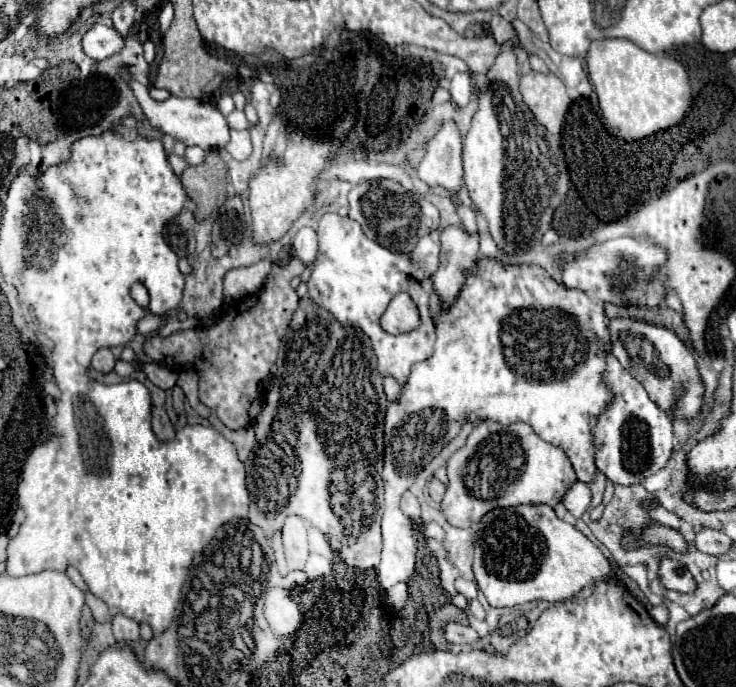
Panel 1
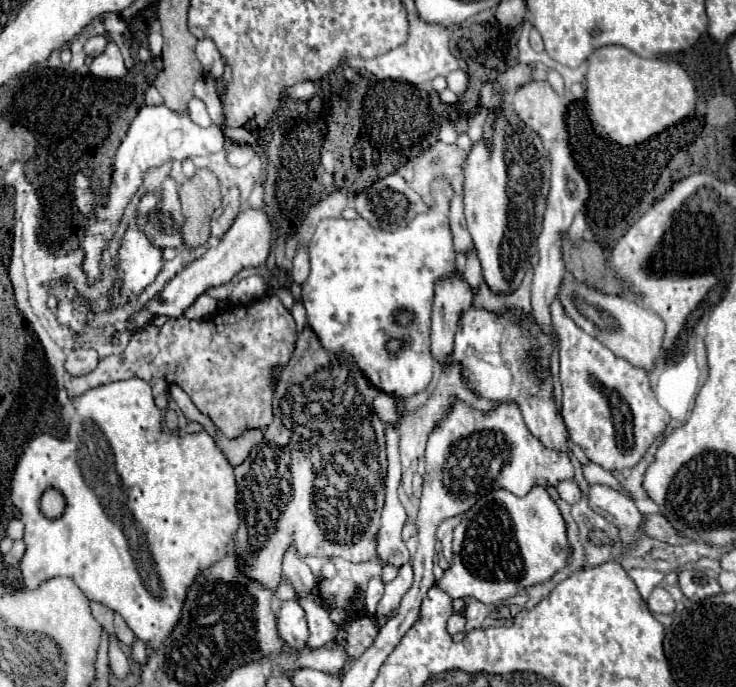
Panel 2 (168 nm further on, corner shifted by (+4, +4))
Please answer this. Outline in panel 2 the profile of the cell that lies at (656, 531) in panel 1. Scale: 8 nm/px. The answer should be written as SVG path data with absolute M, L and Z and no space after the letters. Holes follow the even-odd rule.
M590 485L588 505L592 511L614 523L620 533L624 533L624 537L638 537L642 515L636 509L634 501L624 493L606 485Z

